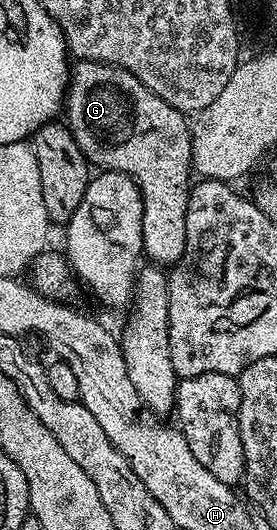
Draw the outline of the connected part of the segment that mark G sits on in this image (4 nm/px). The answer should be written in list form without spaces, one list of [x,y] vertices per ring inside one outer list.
[[[78,61],[72,67],[67,92],[67,125],[79,148],[97,168],[119,170],[135,179],[143,200],[143,254],[150,263],[172,268],[183,256],[187,244],[187,204],[191,193],[191,122],[182,111],[171,108],[167,100],[155,96],[143,80],[110,62]]]

